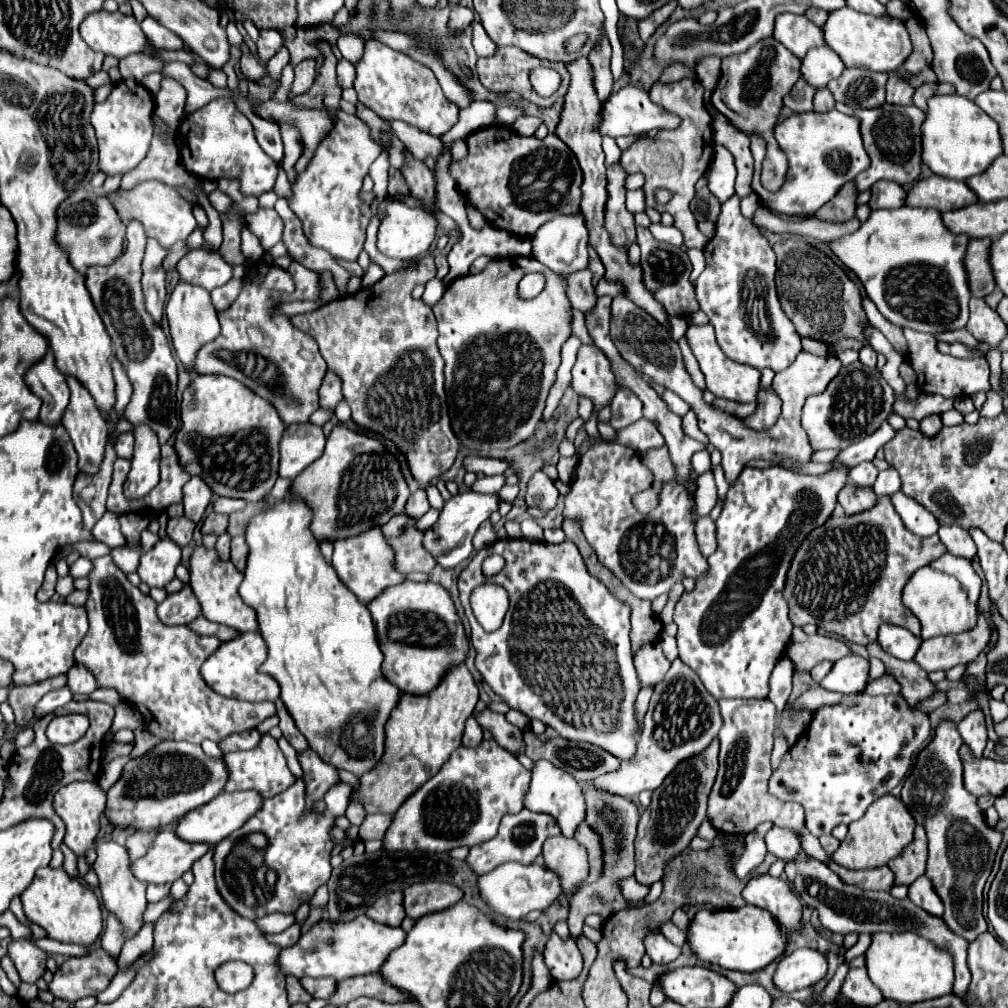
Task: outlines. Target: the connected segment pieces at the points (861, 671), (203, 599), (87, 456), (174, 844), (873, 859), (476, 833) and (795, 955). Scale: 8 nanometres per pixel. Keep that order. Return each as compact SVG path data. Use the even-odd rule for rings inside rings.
M848 654L834 662L832 670L820 682L822 688L842 694L856 694L866 688L868 680L868 660L856 654Z
M198 546L190 554L190 588L202 604L202 614L212 622L236 628L238 632L250 632L256 630L258 624L256 624L256 612L250 606L246 606L238 594L242 578L244 574L232 562L222 562L216 550L206 550L204 546Z
M66 378L66 382L70 386L70 404L64 412L62 424L64 424L66 432L70 434L74 450L78 454L78 472L94 476L100 470L100 464L104 460L104 450L106 450L110 430L108 430L108 424L106 424L104 416L96 408L96 404L92 404L90 392L82 384L76 384L76 380L72 380L72 378Z
M160 830L148 852L130 864L132 874L146 884L164 884L178 880L192 864L210 850L210 844L192 844L174 836L172 830Z
M886 794L868 806L862 820L856 820L850 824L848 836L840 842L838 850L830 858L836 864L850 870L866 870L866 868L884 866L900 854L900 848L904 848L904 844L912 842L914 826L916 826L914 818L908 812L908 808L902 804L902 800L894 798L892 794Z
M482 740L478 746L460 746L448 762L418 788L394 814L392 826L384 836L384 848L390 852L430 850L450 852L458 846L476 846L498 832L504 812L520 812L530 786L530 770L526 770L510 752L504 752L494 740Z
M810 948L794 950L790 956L778 962L774 972L774 986L778 990L786 990L786 994L802 988L814 986L826 974L826 958Z

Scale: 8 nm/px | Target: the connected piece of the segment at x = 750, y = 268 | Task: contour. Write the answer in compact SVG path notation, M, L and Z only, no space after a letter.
M736 194L722 204L722 214L716 224L716 234L704 248L704 256L706 256L706 270L698 276L694 284L696 298L700 310L708 316L710 324L716 328L716 340L722 352L732 360L748 364L758 370L772 368L774 372L780 372L780 368L788 368L796 358L796 354L800 352L800 338L796 336L792 322L784 316L776 296L776 284L774 284L776 256L768 240L760 234L760 230L740 214L740 198Z

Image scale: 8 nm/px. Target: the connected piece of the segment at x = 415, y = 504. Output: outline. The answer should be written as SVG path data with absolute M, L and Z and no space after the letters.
M416 490L416 492L414 492L414 494L412 494L410 498L408 498L404 514L416 520L416 518L424 516L424 514L426 514L428 510L430 510L430 504L428 504L428 498L426 498L426 492L424 492L424 490Z

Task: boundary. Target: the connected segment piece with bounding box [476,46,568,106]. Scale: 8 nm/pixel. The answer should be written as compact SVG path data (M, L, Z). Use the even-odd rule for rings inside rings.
M506 46L505 48L498 47L494 56L480 58L480 63L481 64L479 64L478 60L476 70L481 84L486 89L494 90L494 92L518 92L522 98L526 98L526 100L530 100L530 102L534 102L534 104L538 104L538 106L550 106L550 104L554 104L554 100L558 98L558 94L564 96L566 90L568 90L568 72L566 72L566 68L564 68L562 62L540 60L540 58L532 56L532 54L526 54L524 50L520 50L520 48L516 48L516 46ZM534 66L548 66L548 68L552 68L552 70L558 70L558 74L562 76L560 90L558 90L556 94L552 94L550 98L542 98L542 96L538 96L536 90L532 88L532 84L530 84L530 70L534 70Z

